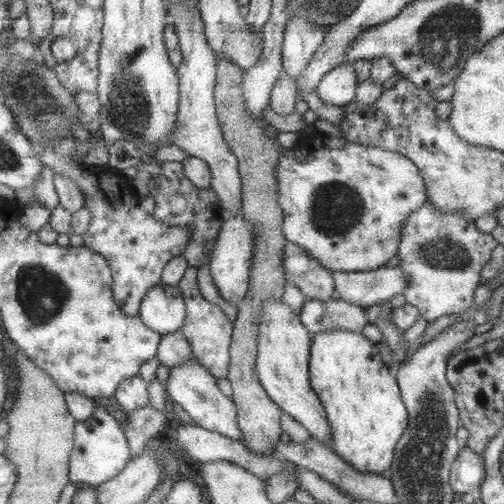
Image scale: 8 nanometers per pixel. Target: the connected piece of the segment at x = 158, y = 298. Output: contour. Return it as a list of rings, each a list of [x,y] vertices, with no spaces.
[[[161,280],[149,290],[141,304],[140,315],[149,328],[163,336],[182,330],[188,315],[183,291]]]

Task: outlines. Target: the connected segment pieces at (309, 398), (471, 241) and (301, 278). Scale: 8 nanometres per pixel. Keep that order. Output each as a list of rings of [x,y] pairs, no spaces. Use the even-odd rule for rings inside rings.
[[[282,299],[265,301],[260,324],[260,353],[256,365],[261,385],[284,412],[309,429],[311,436],[329,445],[333,444],[333,428],[320,396],[312,388],[310,376],[313,342],[313,333],[302,322],[300,314],[291,310],[289,304],[285,304]]]
[[[428,200],[419,211],[409,215],[401,237],[399,267],[411,276],[406,302],[417,306],[422,316],[431,322],[447,314],[469,310],[476,304],[475,290],[481,286],[481,272],[489,264],[497,244],[493,233],[481,232],[465,211],[439,211]]]
[[[289,241],[285,247],[285,270],[288,280],[301,290],[306,298],[329,300],[336,291],[333,271],[323,266],[307,249]]]

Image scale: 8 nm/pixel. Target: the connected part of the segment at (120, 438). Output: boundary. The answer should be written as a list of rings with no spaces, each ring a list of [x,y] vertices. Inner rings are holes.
[[[98,403],[89,420],[76,422],[76,445],[70,458],[71,483],[87,483],[95,488],[122,474],[133,458],[125,427],[105,406]]]

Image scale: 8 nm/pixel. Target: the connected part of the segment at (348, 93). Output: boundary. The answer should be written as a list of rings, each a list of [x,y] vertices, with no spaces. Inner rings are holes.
[[[345,63],[325,74],[317,89],[319,97],[326,105],[345,106],[354,102],[360,83],[356,66]]]

